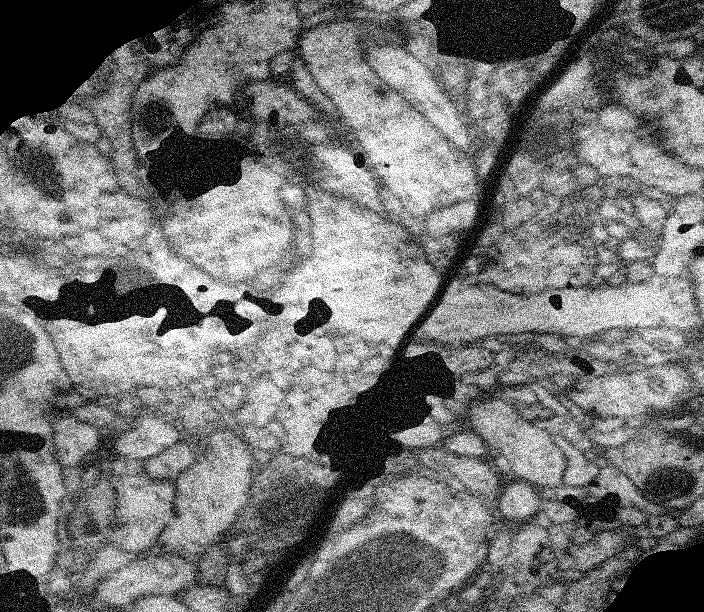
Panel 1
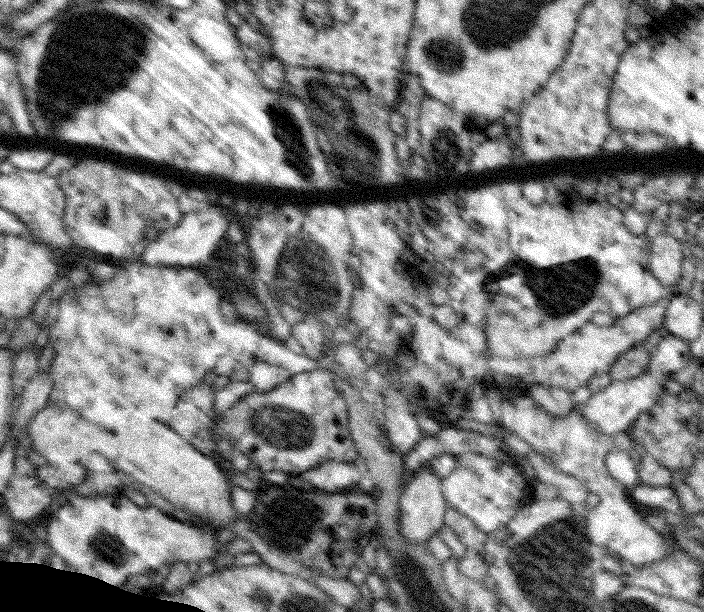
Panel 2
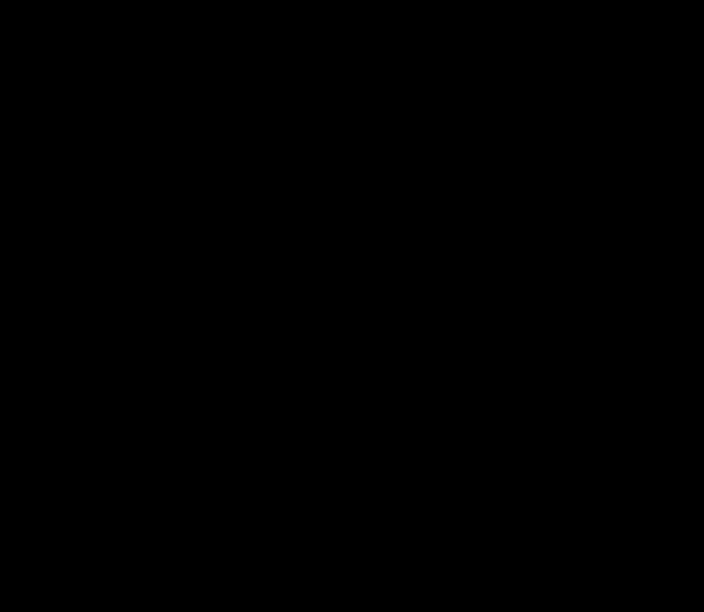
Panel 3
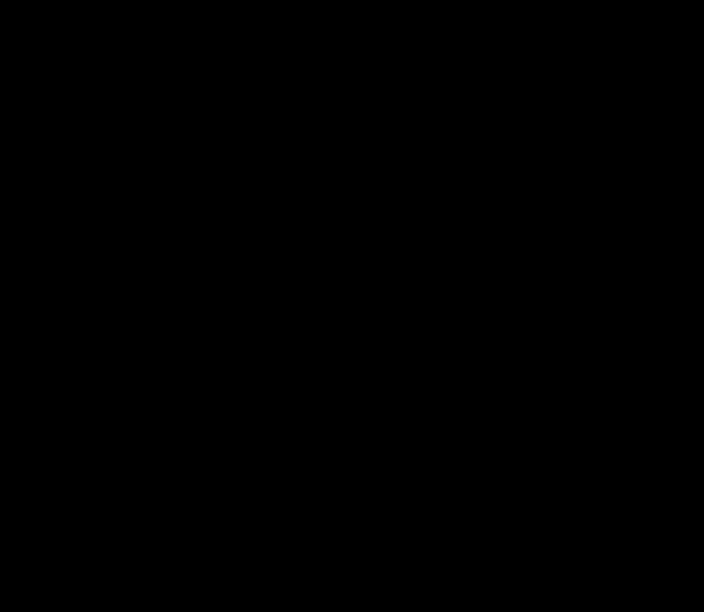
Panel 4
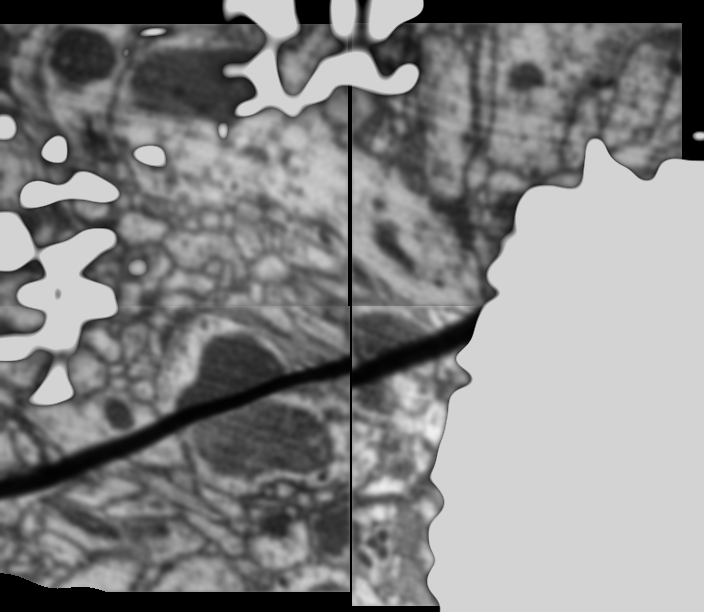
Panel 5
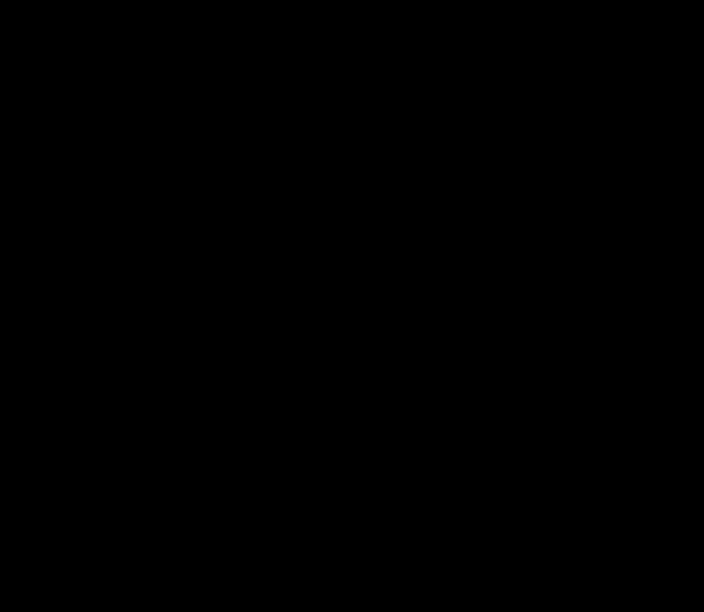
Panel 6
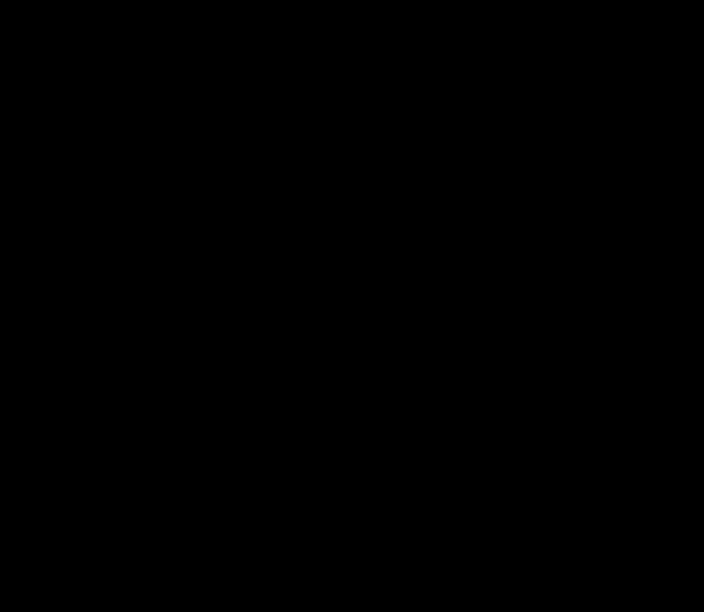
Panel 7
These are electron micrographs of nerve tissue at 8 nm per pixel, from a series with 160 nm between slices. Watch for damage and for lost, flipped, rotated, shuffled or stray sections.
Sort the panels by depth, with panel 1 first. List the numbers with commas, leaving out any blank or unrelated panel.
1, 5, 2

